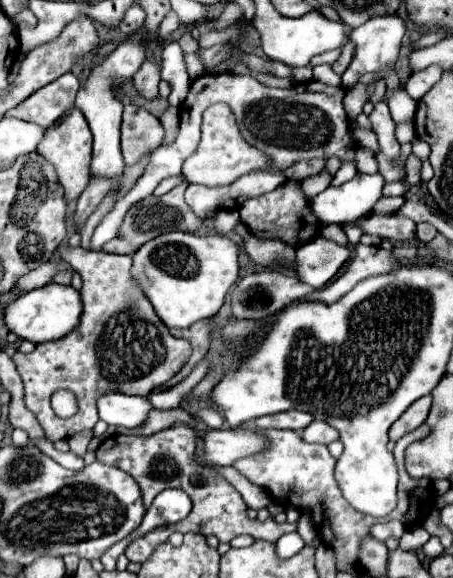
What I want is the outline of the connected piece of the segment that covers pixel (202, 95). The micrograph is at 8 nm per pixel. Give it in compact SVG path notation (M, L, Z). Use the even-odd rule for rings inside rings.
M233 72L203 74L203 76L195 78L191 82L189 96L185 98L185 102L179 108L181 126L179 126L177 140L169 146L159 146L151 154L151 162L149 162L147 170L143 172L143 176L135 182L135 186L123 198L117 200L115 208L95 228L95 234L91 238L93 240L91 250L101 250L101 246L105 242L113 240L119 232L119 226L123 224L127 210L131 206L135 206L137 202L145 200L147 196L151 196L163 178L181 174L181 166L183 166L185 158L191 156L199 146L201 116L209 106L217 104L217 102L225 102L231 106L243 138L251 146L265 150L267 156L273 160L275 168L289 168L291 164L295 164L297 160L303 160L303 158L337 156L339 160L353 162L355 142L349 136L351 122L347 118L347 112L343 110L343 96L345 96L343 88L331 88L331 86L325 86L315 80L311 80L307 84L299 84L299 90L297 88L281 90L281 88L267 88L261 82L257 82L253 76L239 76Z

